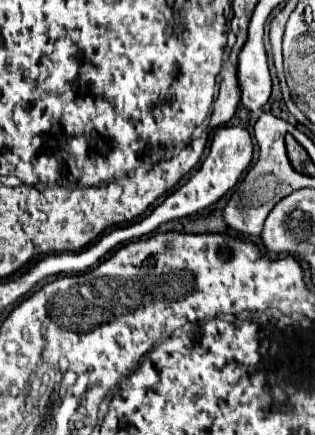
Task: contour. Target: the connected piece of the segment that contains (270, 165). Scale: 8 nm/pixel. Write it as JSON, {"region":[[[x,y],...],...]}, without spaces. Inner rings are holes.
{"region":[[[263,113],[259,121],[255,123],[255,137],[259,143],[259,161],[253,165],[253,169],[245,175],[241,185],[231,195],[227,207],[223,209],[223,217],[229,227],[235,231],[241,231],[245,235],[261,235],[263,223],[271,209],[287,197],[291,191],[297,191],[297,171],[293,171],[287,151],[285,151],[285,135],[291,133],[293,125],[287,121],[273,117],[271,113]]]}

